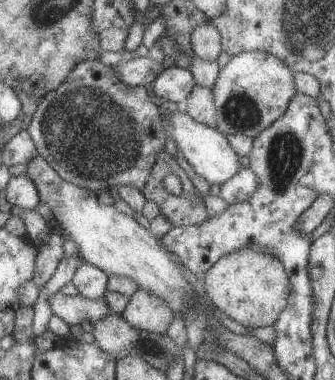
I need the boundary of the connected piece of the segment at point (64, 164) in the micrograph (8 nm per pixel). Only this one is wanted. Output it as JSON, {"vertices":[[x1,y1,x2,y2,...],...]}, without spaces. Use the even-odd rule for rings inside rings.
{"vertices":[[98,58,84,61,67,74,67,81,58,90,39,101,38,109,27,129,37,144,40,156,67,182,82,187,83,190,90,190,93,194,118,184,143,192,157,154,165,148,166,138,161,110,151,102,146,91,144,87,125,86,113,67,107,66]]}

